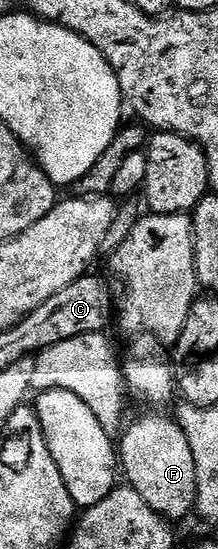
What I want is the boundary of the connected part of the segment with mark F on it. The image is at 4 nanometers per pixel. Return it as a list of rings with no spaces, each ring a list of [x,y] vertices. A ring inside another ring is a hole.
[[[168,414],[168,416],[142,416],[139,420],[132,420],[125,425],[120,436],[120,468],[121,471],[126,471],[125,483],[134,488],[136,494],[140,494],[140,498],[144,498],[144,502],[148,502],[148,506],[156,510],[156,514],[160,514],[165,520],[177,522],[186,515],[191,515],[197,502],[195,459],[192,458],[191,447],[188,446],[188,440],[175,417]]]

